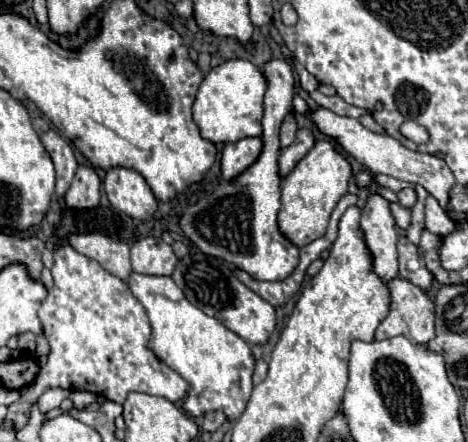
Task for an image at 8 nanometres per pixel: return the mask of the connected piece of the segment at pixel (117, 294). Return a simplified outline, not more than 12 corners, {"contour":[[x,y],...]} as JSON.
{"contour":[[55,250],[33,382],[185,398],[123,280]]}

